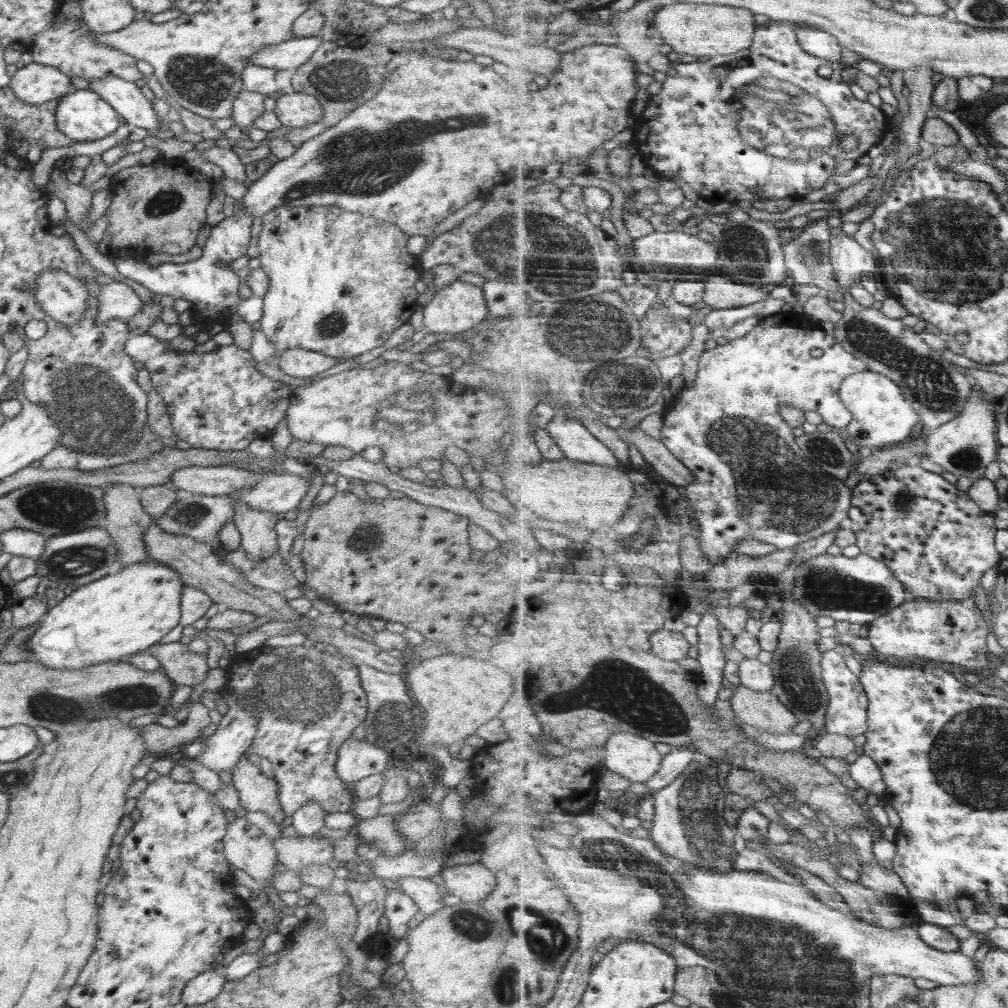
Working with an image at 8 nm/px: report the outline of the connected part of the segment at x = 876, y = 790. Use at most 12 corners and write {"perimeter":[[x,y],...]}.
{"perimeter":[[860,751],[850,775],[869,792],[886,797],[888,783],[872,756]]}

